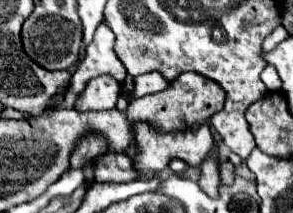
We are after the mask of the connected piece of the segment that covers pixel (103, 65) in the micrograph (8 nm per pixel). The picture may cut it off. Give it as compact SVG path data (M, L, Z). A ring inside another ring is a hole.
M101 24L95 32L93 42L85 48L85 56L77 62L73 80L71 80L71 92L77 96L85 88L87 78L95 78L103 74L111 74L117 80L127 78L119 58L113 54L113 34L111 30Z

